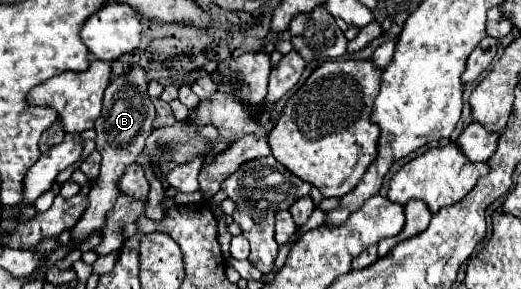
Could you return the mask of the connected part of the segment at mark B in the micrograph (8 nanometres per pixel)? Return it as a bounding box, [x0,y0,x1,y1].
[56,66,154,256]

